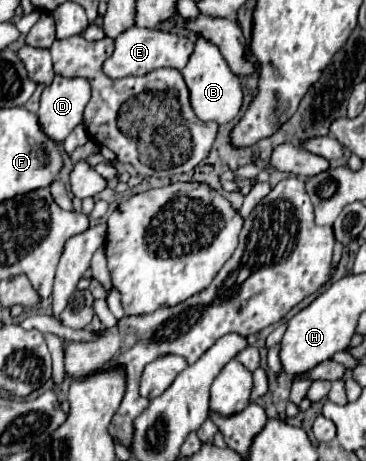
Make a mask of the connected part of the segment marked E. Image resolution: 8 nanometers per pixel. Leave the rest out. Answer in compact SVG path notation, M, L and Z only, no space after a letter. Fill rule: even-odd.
M131 27L115 39L115 51L103 63L103 73L111 79L121 79L121 77L129 77L129 75L135 75L135 77L147 75L147 73L161 69L161 67L171 67L171 69L181 71L187 65L193 47L195 47L193 39L183 37L179 33L173 33L173 31L159 31L159 29L149 29L149 27Z

